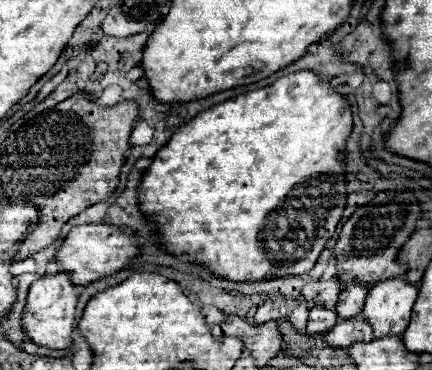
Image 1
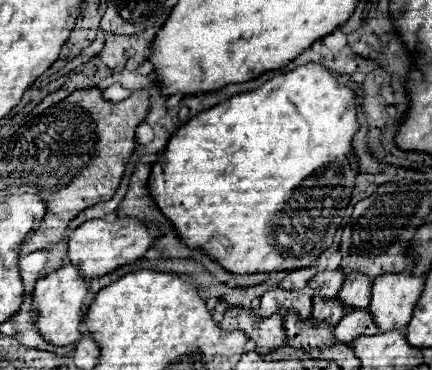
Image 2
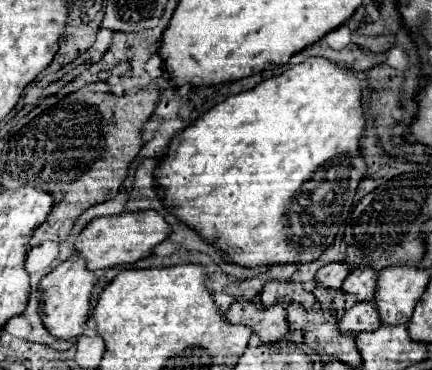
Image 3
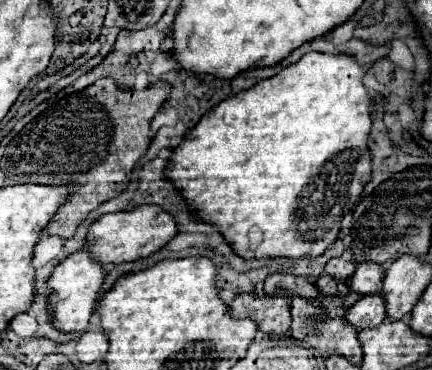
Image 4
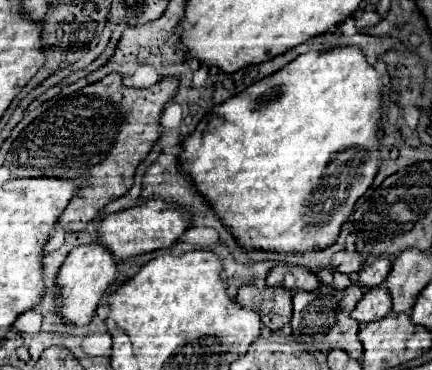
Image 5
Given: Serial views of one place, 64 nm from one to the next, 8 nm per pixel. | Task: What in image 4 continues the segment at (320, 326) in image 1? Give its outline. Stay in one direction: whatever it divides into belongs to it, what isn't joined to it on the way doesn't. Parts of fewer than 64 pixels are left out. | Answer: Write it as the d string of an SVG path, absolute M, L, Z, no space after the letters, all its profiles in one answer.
M318 276L316 278L316 288L326 296L346 296L348 290L350 290L346 282L334 280L330 276Z

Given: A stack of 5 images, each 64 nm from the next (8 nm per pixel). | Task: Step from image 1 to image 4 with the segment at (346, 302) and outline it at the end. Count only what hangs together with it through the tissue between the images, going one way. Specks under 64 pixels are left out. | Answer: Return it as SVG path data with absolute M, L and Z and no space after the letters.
M364 262L364 264L360 264L356 268L354 276L350 276L346 280L346 284L350 286L350 290L358 292L360 296L368 296L372 292L380 292L382 276L384 276L384 266L372 264L372 262Z

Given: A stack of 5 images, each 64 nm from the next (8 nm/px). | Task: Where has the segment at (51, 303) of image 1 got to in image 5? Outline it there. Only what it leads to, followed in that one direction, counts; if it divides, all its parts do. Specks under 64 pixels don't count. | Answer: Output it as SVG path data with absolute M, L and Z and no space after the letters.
M88 244L88 246L74 248L64 260L64 264L60 266L56 276L56 286L60 288L58 312L62 314L62 320L70 324L80 324L80 326L88 324L100 304L102 294L114 282L114 278L116 278L116 262L104 246Z

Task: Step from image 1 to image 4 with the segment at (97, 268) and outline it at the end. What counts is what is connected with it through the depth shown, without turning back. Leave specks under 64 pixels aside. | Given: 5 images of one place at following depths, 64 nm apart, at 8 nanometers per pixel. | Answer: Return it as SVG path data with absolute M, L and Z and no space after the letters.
M146 204L130 212L104 214L90 226L86 242L88 250L92 252L92 258L98 264L122 264L150 256L152 252L160 250L166 242L170 242L174 236L176 236L176 224L172 216L166 214L160 206Z

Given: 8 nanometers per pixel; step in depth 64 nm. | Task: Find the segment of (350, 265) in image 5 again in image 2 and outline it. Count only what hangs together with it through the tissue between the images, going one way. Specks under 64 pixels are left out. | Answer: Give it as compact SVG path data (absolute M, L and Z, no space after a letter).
M334 270L334 272L318 272L310 282L308 286L312 288L312 294L314 296L320 296L320 298L336 298L340 286L344 282L344 274L342 270Z

